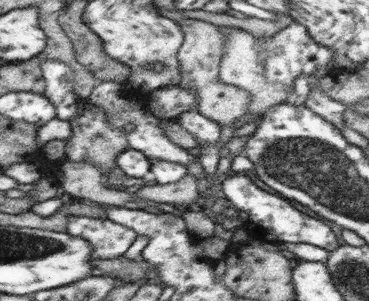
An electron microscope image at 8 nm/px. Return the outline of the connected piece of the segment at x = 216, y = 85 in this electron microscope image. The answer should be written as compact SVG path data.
M185 19L178 26L183 32L183 41L177 50L177 65L179 66L180 88L190 88L196 92L198 104L195 110L209 118L219 127L232 124L242 118L250 102L249 94L219 79L219 62L225 43L225 32L228 29L236 29L228 26L215 26L198 19Z

